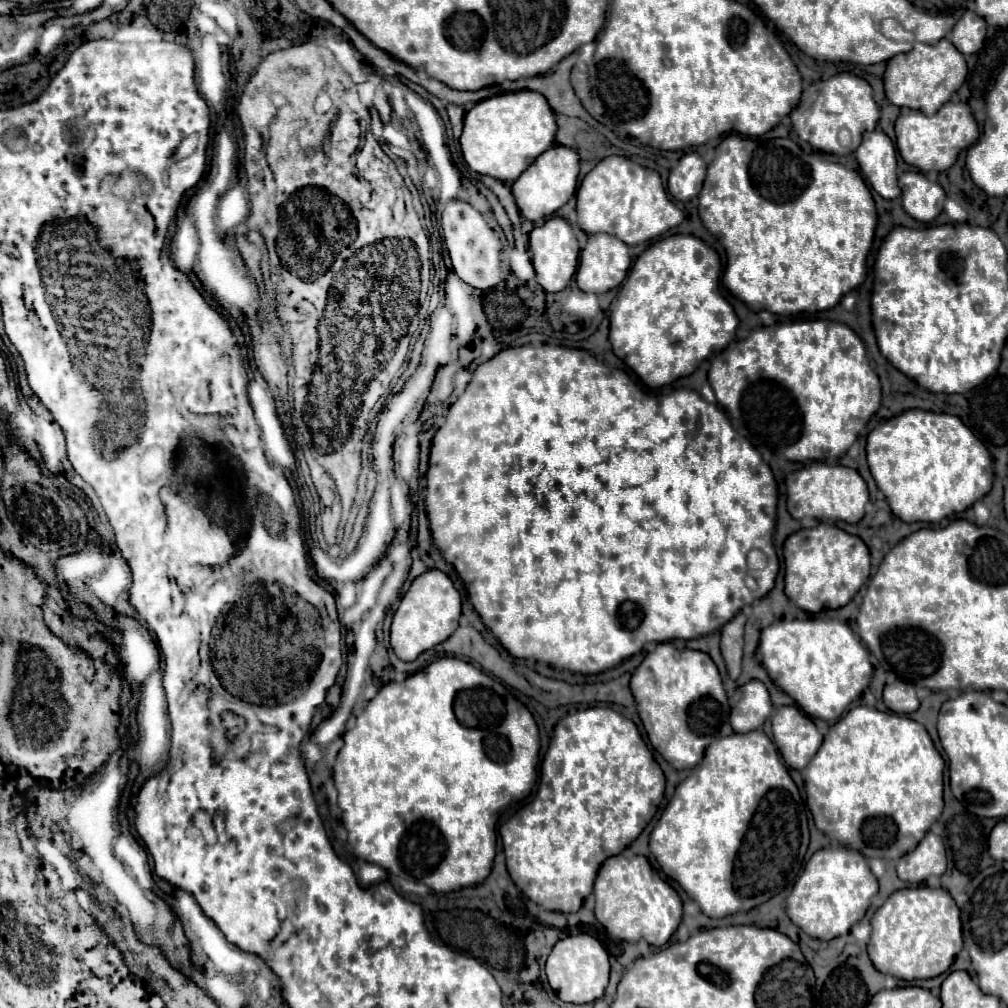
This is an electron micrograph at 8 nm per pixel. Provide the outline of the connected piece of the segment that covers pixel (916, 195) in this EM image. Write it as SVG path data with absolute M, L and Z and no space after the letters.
M903 172L899 176L899 186L903 190L903 208L911 218L919 222L931 222L941 214L945 192L939 184L929 182L925 174Z

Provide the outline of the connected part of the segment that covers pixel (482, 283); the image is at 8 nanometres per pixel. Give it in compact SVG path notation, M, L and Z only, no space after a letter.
M451 200L443 210L441 228L453 270L463 282L479 290L489 290L501 282L501 242L471 204L463 200Z

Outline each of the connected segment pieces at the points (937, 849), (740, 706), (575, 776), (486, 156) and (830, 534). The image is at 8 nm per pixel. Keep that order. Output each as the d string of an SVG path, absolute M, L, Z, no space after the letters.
M927 832L913 852L907 852L905 856L899 858L897 876L909 884L921 884L929 876L941 876L945 868L947 868L945 844L937 834Z
M751 680L739 686L729 700L731 706L731 726L735 720L733 730L739 734L757 730L765 724L771 714L771 698L763 682Z
M587 708L561 718L541 764L541 782L535 800L499 828L509 876L529 900L545 910L577 912L593 892L597 868L609 856L621 854L643 832L661 806L663 794L663 772L631 720L611 708Z
M519 90L481 100L465 114L461 134L463 158L471 170L513 184L533 160L553 146L557 132L555 114L545 96L533 90Z
M819 524L791 534L783 544L783 558L785 594L795 606L813 614L845 606L871 576L871 556L865 542L831 524Z

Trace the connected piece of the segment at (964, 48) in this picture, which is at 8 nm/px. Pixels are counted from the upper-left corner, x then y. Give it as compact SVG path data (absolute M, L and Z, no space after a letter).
M967 10L965 16L961 16L961 20L953 26L949 40L961 54L975 54L983 48L985 34L987 34L985 20L981 20L981 16L977 16L975 12Z

